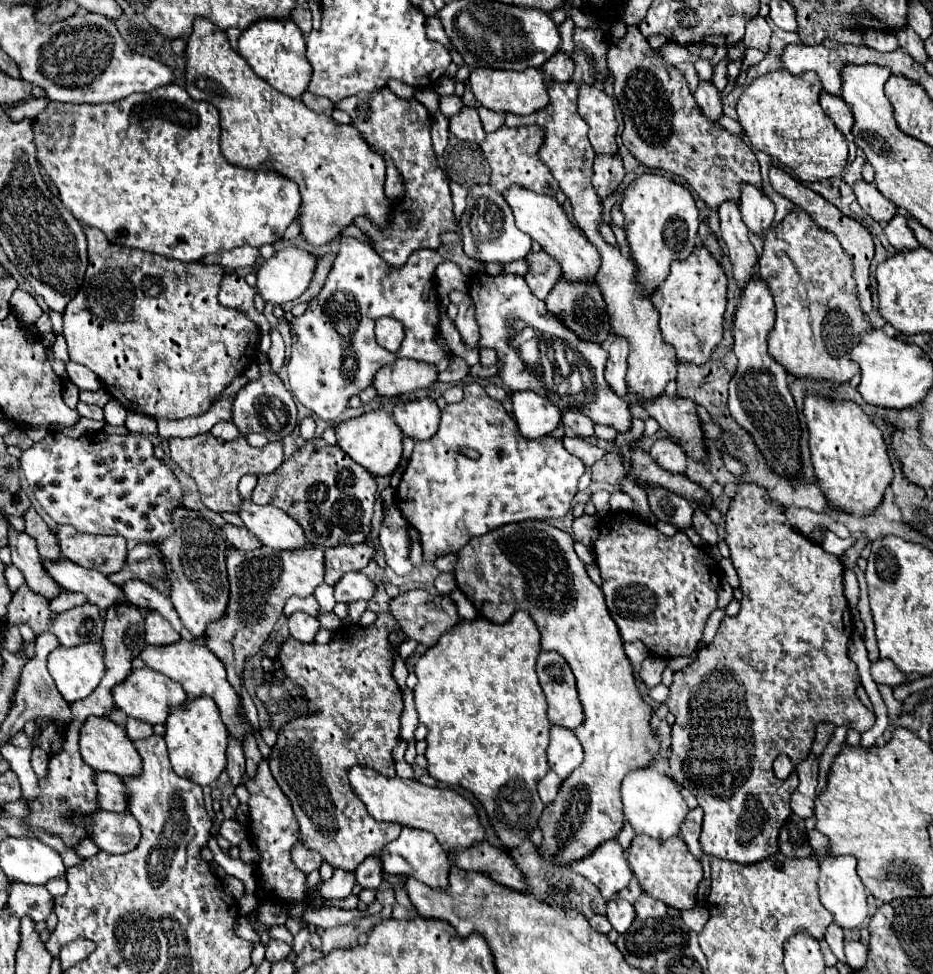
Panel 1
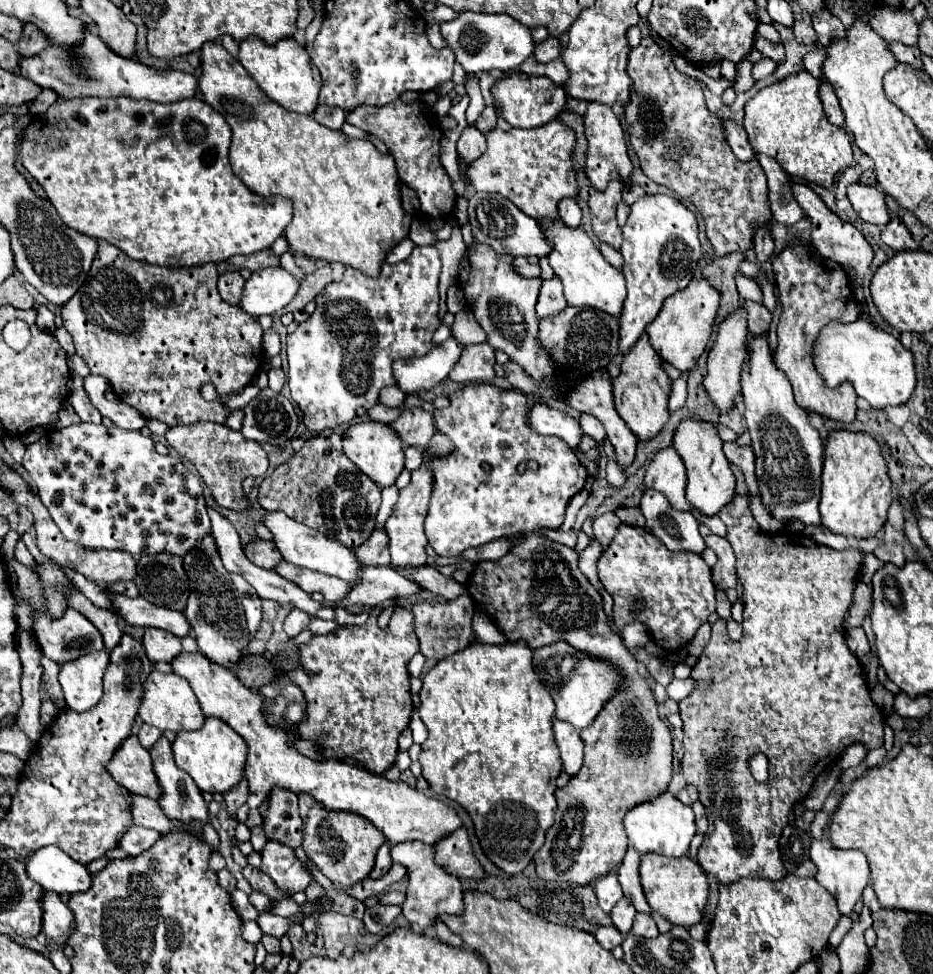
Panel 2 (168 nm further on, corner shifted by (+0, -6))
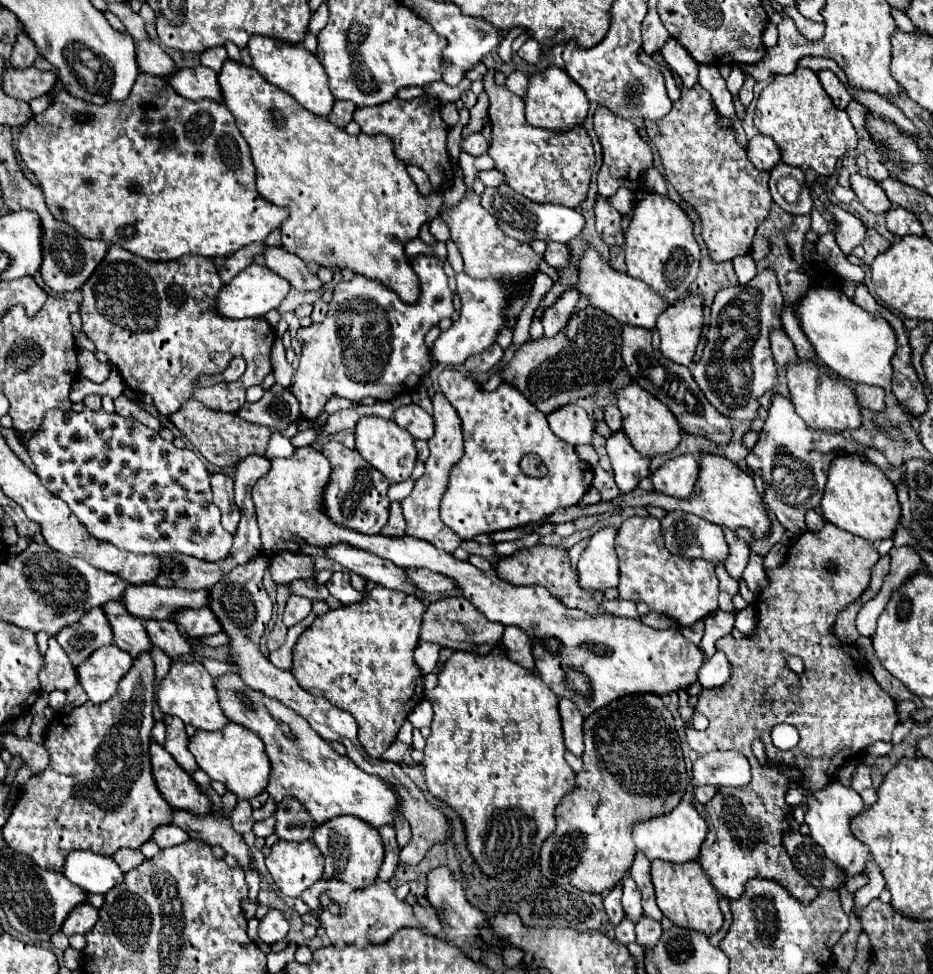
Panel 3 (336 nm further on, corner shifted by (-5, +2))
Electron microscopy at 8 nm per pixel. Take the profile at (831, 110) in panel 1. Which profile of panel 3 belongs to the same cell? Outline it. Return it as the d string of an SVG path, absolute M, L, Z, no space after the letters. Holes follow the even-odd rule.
M828 69L818 71L818 79L820 79L820 83L822 83L824 91L832 97L834 105L836 105L836 107L840 107L840 109L846 109L846 105L848 105L848 103L850 103L850 99L852 99L852 95L848 93L846 85L844 85L844 83L840 83L840 79L838 79L832 71L828 71Z

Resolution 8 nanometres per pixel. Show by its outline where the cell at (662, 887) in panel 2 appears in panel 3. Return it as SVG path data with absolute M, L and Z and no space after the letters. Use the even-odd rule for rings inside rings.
M652 861L652 883L656 889L656 903L660 911L676 927L694 929L708 937L720 931L724 917L718 907L718 893L712 889L708 875L702 871L698 861L688 861L688 865L668 865L666 861Z

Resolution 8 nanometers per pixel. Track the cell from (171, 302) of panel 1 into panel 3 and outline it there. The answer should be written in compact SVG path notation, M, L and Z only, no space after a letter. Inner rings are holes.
M112 245L104 261L96 267L92 277L82 287L82 331L90 341L94 341L98 351L104 351L108 355L110 363L120 371L126 387L132 393L152 397L154 407L160 415L172 415L190 397L198 399L208 409L236 413L240 405L246 403L246 389L252 385L262 385L264 377L272 373L270 347L276 341L276 333L274 327L260 317L236 320L216 317L212 301L216 299L216 289L220 289L220 283L222 279L208 257L184 255L176 261L148 261L144 257L128 253L126 249L120 249L118 245ZM236 355L242 355L248 365L238 381L222 381L208 389L194 387L200 373L222 373Z

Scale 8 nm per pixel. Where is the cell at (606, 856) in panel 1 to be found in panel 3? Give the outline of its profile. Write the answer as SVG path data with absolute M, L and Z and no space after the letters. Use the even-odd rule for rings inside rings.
M614 887L612 891L608 891L608 895L604 895L604 909L606 909L606 915L610 919L610 923L616 927L622 919L624 919L624 909L622 909L622 903L620 903L620 897L622 897L622 887Z

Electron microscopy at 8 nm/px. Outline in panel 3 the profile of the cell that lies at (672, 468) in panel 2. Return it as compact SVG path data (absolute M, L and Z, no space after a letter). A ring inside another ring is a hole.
M680 455L676 459L666 461L656 473L652 473L652 483L656 491L670 495L670 497L688 497L692 487L698 481L700 461L692 455Z

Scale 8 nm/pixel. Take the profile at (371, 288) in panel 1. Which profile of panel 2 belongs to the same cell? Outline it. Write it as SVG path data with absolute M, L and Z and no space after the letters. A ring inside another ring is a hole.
M415 247L413 253L395 265L381 263L381 273L369 277L359 269L345 267L345 275L337 283L329 283L315 299L313 315L301 323L295 333L287 335L287 383L295 405L303 413L303 423L309 431L321 433L323 429L333 429L349 423L355 417L357 407L371 409L377 405L377 393L393 385L391 381L391 361L407 357L423 357L433 349L433 331L441 325L437 315L439 305L439 271L441 257L439 251L431 247Z

